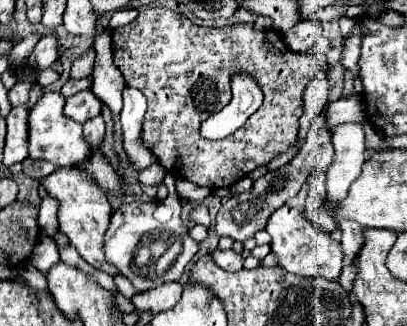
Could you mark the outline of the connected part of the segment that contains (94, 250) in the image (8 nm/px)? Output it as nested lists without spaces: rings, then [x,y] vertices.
[[[70,166],[56,168],[52,174],[40,178],[36,182],[48,192],[50,198],[58,200],[58,204],[60,204],[58,206],[60,232],[70,238],[70,244],[80,252],[80,256],[86,262],[90,262],[94,268],[104,270],[108,274],[116,274],[118,270],[110,262],[106,262],[106,258],[104,258],[102,238],[104,238],[104,232],[108,228],[112,208],[110,208],[106,196],[102,194],[102,190],[96,184],[92,184],[86,174],[82,174],[78,168],[70,168]]]

